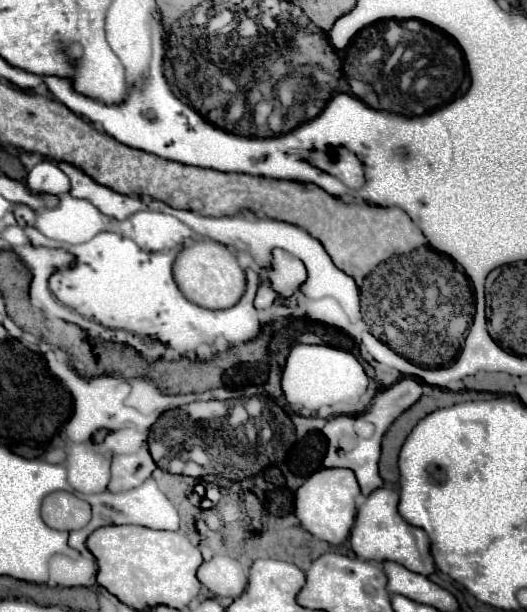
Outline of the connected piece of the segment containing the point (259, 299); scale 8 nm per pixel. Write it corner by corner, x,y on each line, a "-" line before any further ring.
263,282
259,284
259,290
257,290
257,296
255,296
255,308
261,310
261,308
269,308
271,304
275,304
279,300
279,294
273,290
271,284

